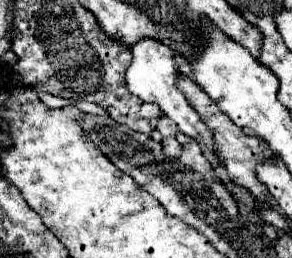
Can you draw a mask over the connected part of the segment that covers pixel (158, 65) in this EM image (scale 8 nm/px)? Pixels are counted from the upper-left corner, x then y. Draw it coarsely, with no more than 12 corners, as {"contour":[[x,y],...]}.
{"contour":[[158,40],[130,48],[126,86],[216,154],[214,134],[178,90],[180,68]]}

